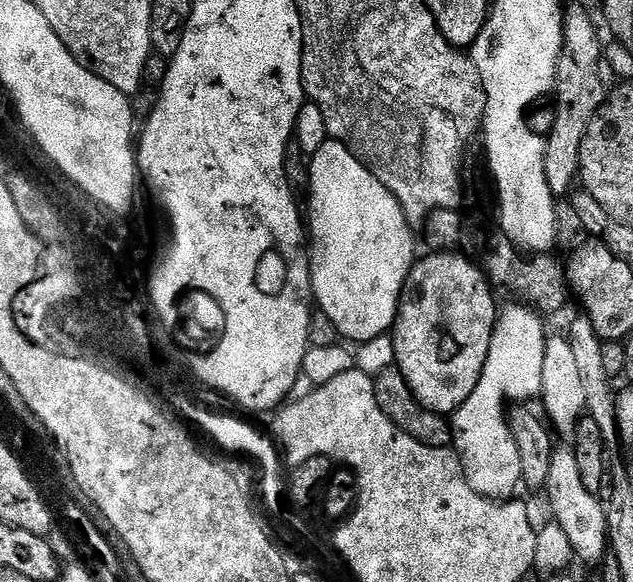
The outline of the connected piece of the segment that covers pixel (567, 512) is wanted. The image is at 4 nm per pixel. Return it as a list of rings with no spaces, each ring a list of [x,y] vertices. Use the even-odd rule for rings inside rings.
[[[559,446],[548,468],[548,481],[544,495],[550,498],[550,511],[556,522],[567,533],[572,549],[579,560],[586,563],[601,564],[608,554],[610,534],[603,500],[584,489],[584,480],[580,477],[580,465],[569,446]]]

